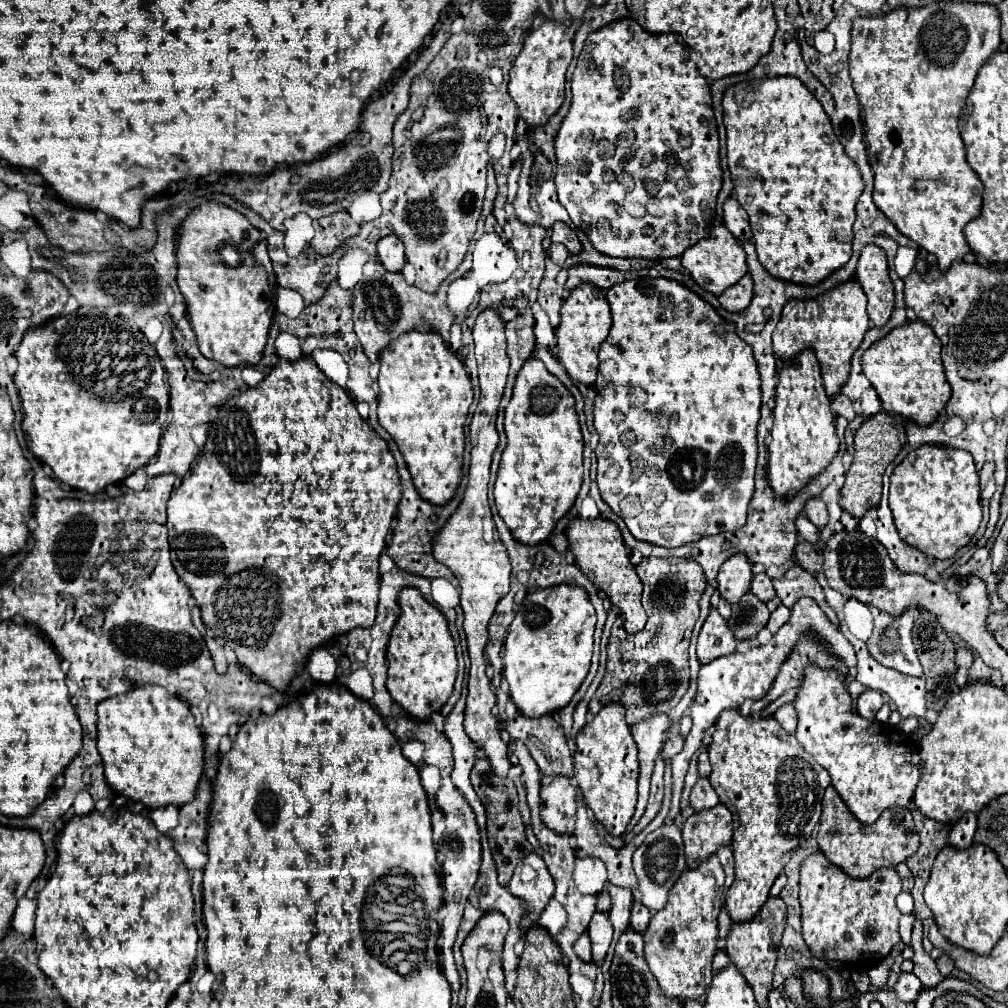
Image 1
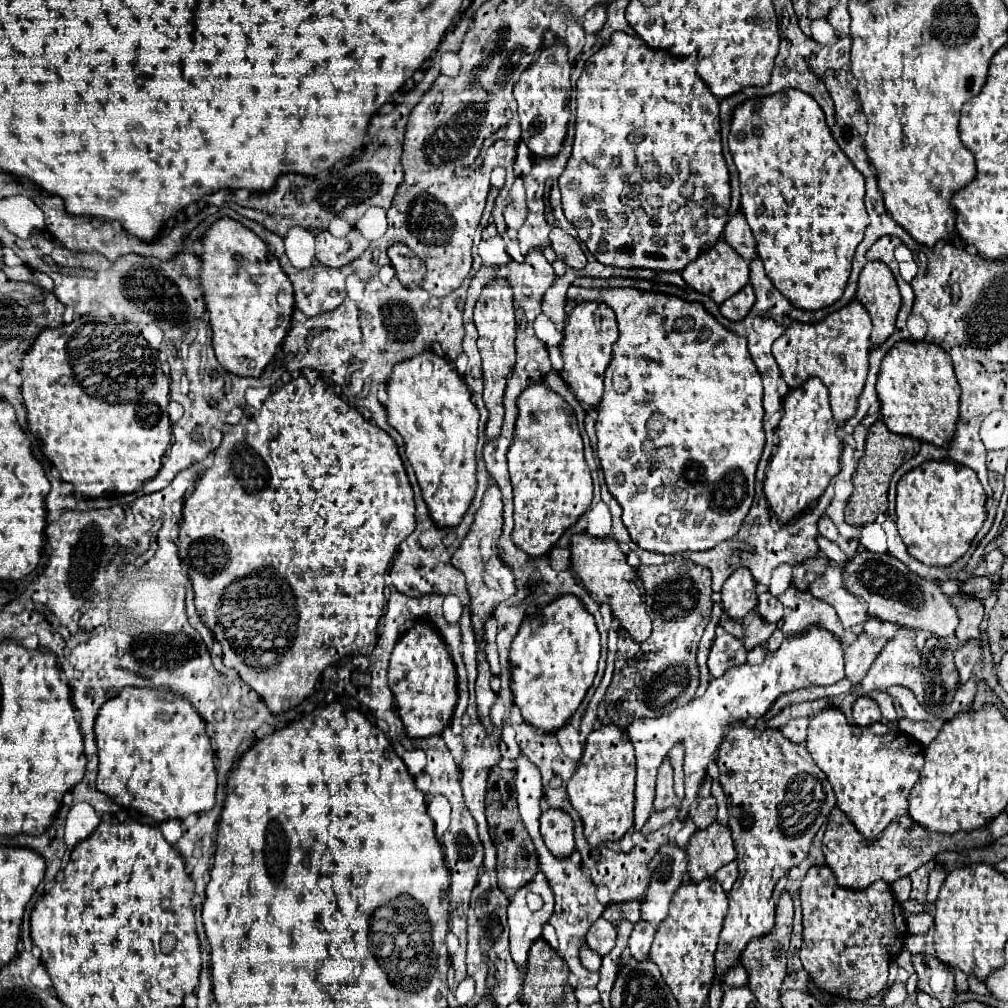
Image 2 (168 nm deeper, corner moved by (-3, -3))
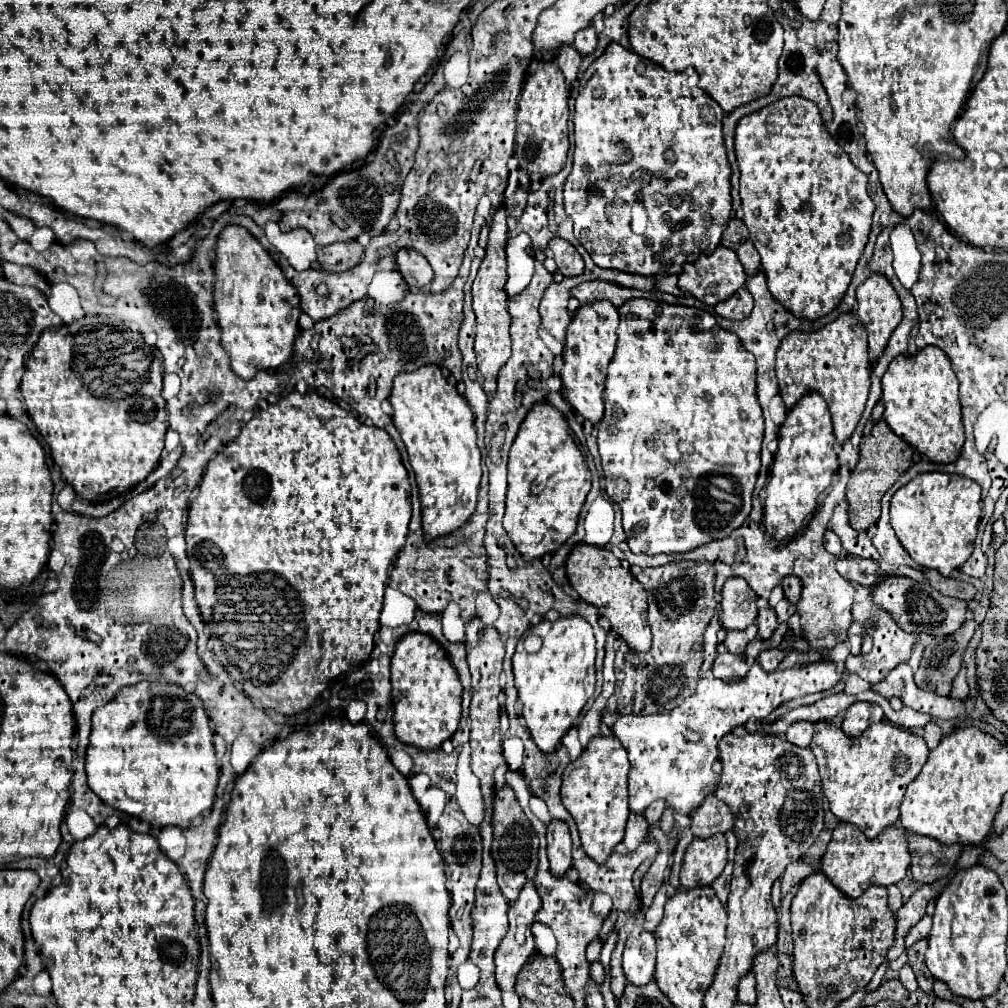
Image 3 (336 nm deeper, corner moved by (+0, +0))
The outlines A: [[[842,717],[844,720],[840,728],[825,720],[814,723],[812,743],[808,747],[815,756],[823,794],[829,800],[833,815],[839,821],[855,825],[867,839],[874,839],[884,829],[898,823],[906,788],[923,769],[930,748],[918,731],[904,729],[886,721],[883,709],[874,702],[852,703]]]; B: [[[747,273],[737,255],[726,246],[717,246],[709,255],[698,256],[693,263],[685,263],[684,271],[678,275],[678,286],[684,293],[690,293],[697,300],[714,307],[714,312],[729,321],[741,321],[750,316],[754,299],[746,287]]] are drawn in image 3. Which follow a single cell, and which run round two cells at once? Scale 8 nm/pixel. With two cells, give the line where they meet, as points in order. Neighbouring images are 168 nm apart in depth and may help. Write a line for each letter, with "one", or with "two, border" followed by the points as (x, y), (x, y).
A: two, border (884, 719), (872, 723), (859, 735), (854, 736), (847, 735), (840, 727)
B: two, border (744, 286), (728, 296), (713, 306)

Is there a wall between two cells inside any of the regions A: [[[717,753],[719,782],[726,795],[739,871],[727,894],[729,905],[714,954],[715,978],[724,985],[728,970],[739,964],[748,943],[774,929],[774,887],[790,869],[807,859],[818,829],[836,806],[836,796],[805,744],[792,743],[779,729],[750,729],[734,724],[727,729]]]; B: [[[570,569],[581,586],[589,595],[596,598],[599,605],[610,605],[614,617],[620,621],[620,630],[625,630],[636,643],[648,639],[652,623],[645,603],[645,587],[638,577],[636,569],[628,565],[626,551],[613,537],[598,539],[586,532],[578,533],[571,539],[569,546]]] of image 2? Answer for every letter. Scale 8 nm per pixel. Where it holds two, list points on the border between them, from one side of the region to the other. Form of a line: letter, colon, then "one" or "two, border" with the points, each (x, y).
A: one
B: one

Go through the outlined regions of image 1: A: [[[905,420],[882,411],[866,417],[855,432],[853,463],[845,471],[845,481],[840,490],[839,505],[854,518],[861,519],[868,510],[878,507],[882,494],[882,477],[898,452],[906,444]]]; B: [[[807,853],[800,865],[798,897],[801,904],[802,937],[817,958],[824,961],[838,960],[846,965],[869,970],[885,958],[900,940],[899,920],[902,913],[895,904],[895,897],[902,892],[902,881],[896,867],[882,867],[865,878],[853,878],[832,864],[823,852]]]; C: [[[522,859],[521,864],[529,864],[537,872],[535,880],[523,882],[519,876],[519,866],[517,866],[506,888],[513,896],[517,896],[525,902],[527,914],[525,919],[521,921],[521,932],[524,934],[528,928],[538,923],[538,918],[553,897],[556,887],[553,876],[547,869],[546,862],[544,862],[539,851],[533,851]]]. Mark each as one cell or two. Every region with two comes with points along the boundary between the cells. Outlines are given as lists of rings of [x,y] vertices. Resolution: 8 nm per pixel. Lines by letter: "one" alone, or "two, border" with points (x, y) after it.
A: one
B: one
C: one

